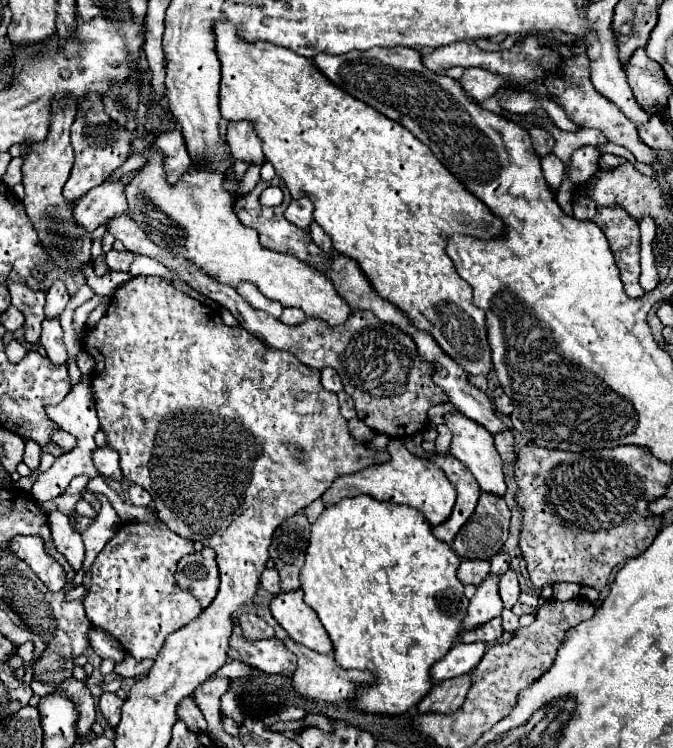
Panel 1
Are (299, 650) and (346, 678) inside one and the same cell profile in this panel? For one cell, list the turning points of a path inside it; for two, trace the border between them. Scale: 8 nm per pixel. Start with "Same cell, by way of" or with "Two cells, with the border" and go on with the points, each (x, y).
Same cell, by way of (318, 660), (344, 676)

